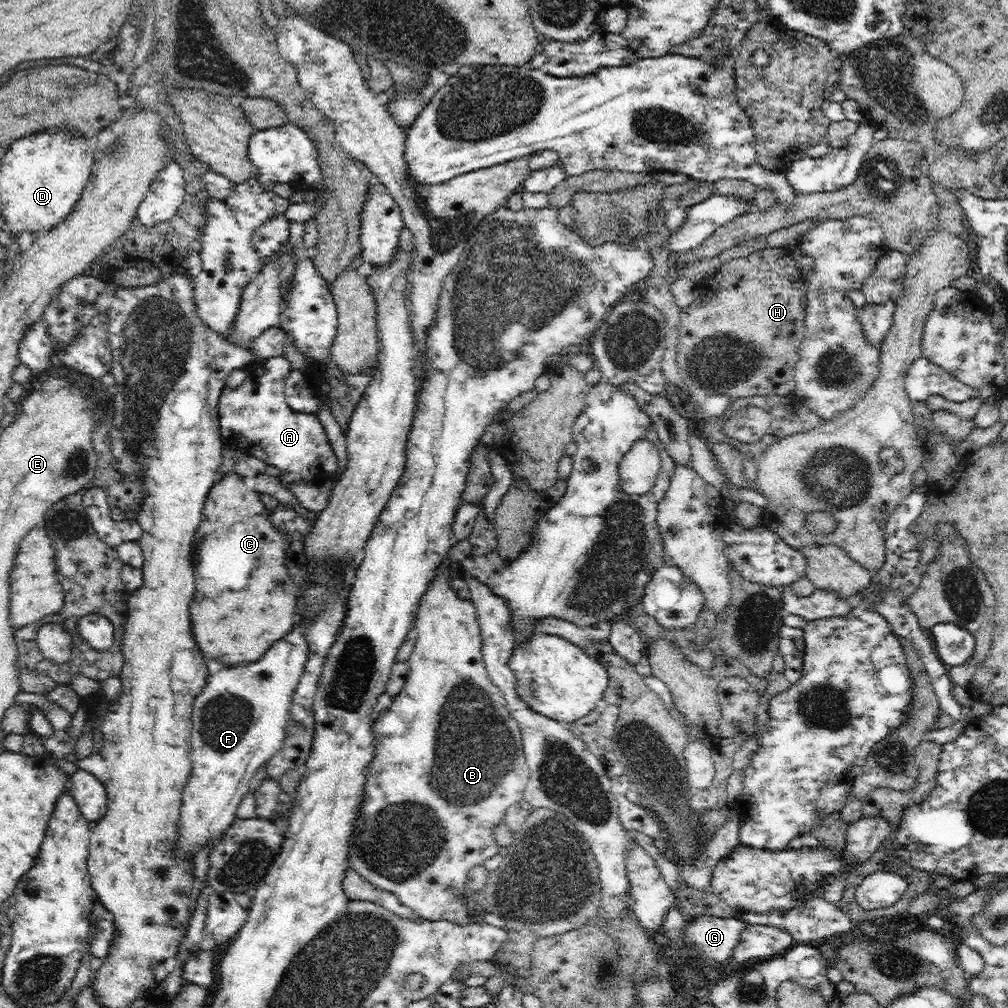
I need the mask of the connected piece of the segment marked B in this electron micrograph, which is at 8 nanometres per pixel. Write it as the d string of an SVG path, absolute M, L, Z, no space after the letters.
M443 562L438 568L438 576L432 580L432 584L428 585L427 591L422 595L420 599L418 610L416 612L415 629L417 630L418 637L415 639L415 645L411 655L409 656L409 671L407 674L406 682L402 687L402 690L394 697L390 708L387 708L384 712L379 713L374 718L372 723L372 732L374 733L374 746L375 755L371 760L371 763L367 766L366 784L364 784L364 799L362 799L362 806L360 806L360 814L356 818L356 824L352 833L352 842L350 842L350 859L349 866L352 867L364 880L371 882L374 886L381 888L382 890L391 892L398 897L398 900L407 906L410 911L413 911L418 915L419 918L428 921L448 920L449 922L458 924L460 926L470 925L473 921L473 913L471 913L467 907L466 902L468 897L465 895L467 892L466 879L468 878L469 870L476 865L482 865L485 860L491 859L492 857L499 854L500 846L498 846L494 832L494 827L498 826L500 822L505 819L506 810L512 807L514 804L520 803L523 800L523 793L529 780L529 768L526 764L526 757L524 757L524 749L522 749L522 735L519 729L518 723L512 718L511 712L508 710L507 702L503 697L503 692L492 681L489 679L487 668L483 661L483 654L481 651L481 630L479 620L477 619L476 607L471 599L464 599L457 596L453 588L451 587L451 569L452 565L449 562Z

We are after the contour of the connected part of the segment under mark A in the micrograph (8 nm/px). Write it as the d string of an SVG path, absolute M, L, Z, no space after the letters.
M275 356L268 359L258 359L247 366L246 380L238 388L225 386L219 396L218 414L219 426L223 445L232 445L243 452L256 456L266 464L280 469L278 481L288 488L292 482L314 481L320 472L336 474L338 459L333 453L332 446L326 439L325 428L315 413L297 412L290 408L284 396L284 384L289 378L291 364L283 356Z

